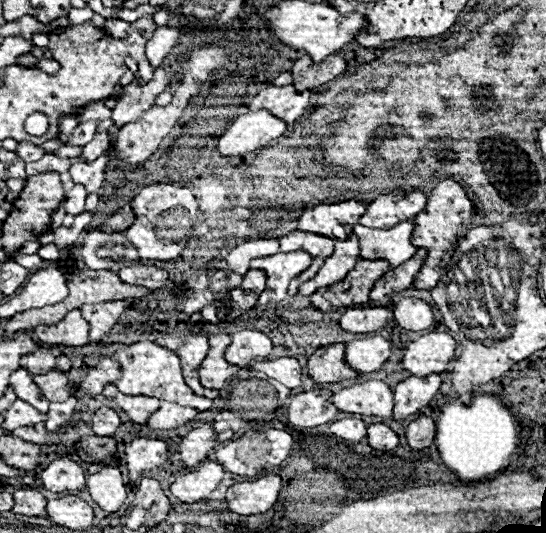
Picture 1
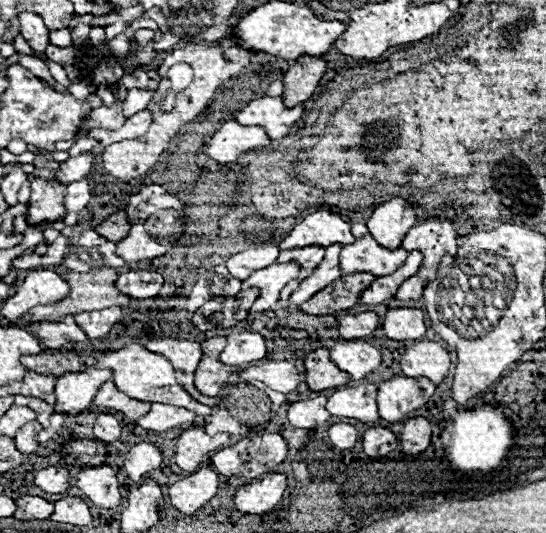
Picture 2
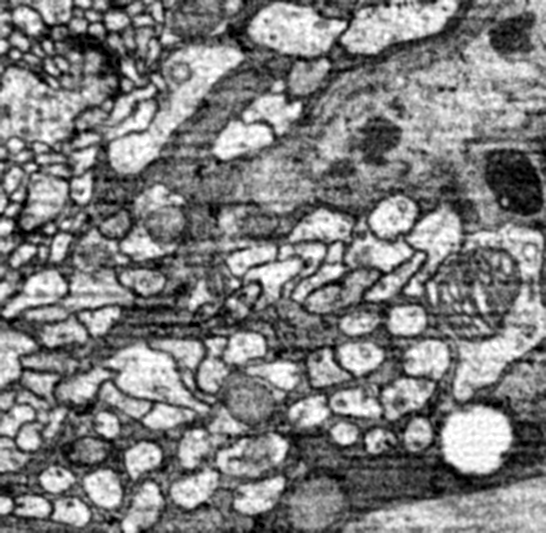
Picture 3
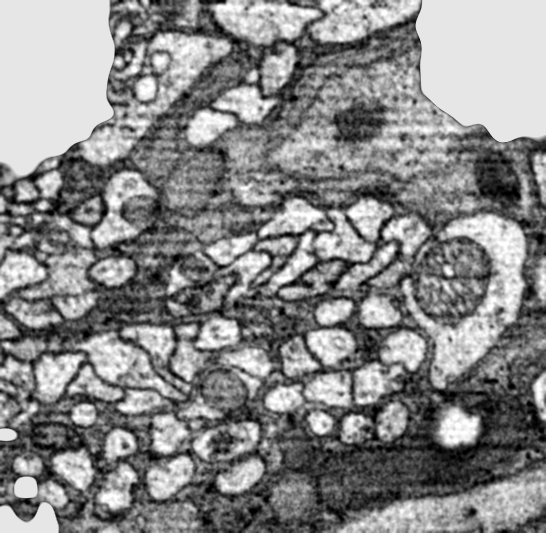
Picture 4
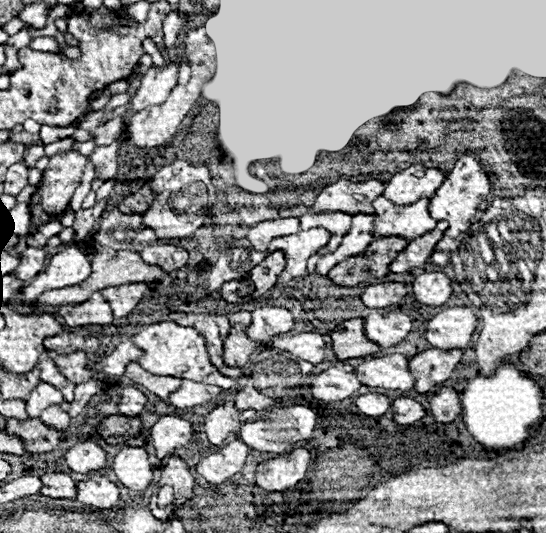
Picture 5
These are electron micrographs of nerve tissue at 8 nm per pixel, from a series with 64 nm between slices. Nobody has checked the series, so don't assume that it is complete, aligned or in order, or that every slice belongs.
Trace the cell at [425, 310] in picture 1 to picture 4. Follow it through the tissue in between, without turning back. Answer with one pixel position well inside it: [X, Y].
[378, 312]

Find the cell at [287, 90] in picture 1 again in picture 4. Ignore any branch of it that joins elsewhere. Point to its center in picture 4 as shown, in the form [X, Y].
[246, 101]

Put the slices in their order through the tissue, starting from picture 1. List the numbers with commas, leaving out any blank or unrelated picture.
1, 5, 3, 2, 4

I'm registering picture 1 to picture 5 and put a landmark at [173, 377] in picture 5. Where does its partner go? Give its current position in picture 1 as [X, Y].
[148, 399]

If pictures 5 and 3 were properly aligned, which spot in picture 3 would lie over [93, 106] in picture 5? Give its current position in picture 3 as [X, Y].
[75, 126]

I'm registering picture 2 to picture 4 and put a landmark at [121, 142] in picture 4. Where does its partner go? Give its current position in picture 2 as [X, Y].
[142, 158]

